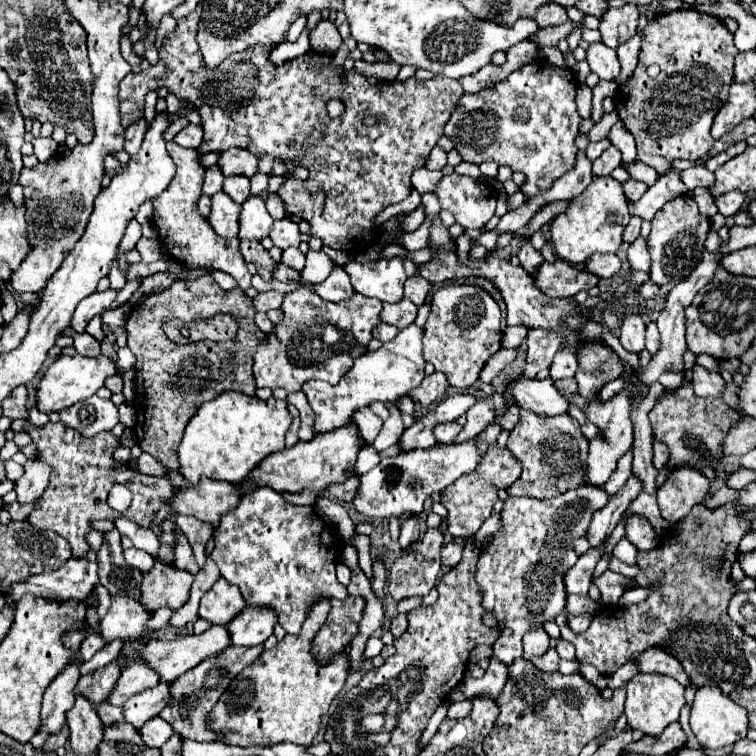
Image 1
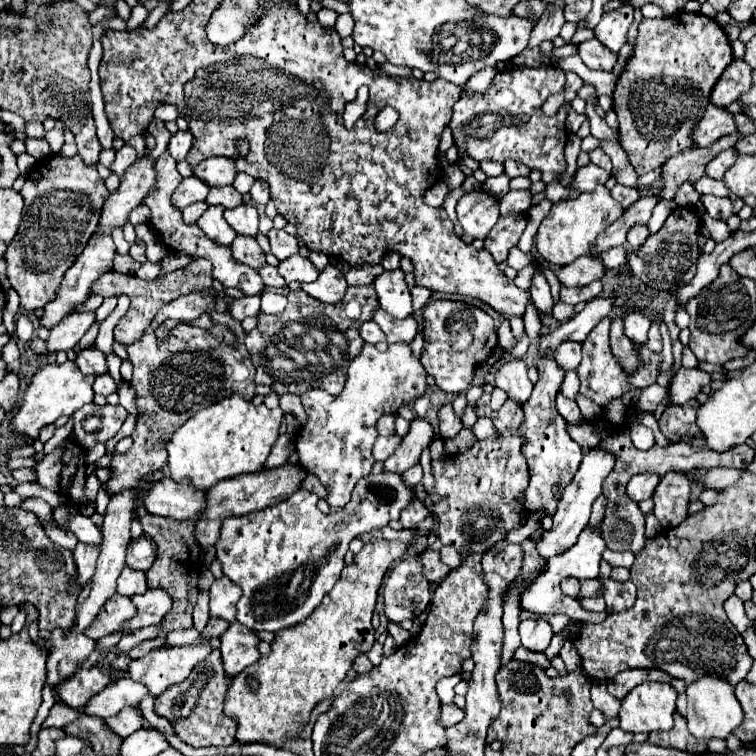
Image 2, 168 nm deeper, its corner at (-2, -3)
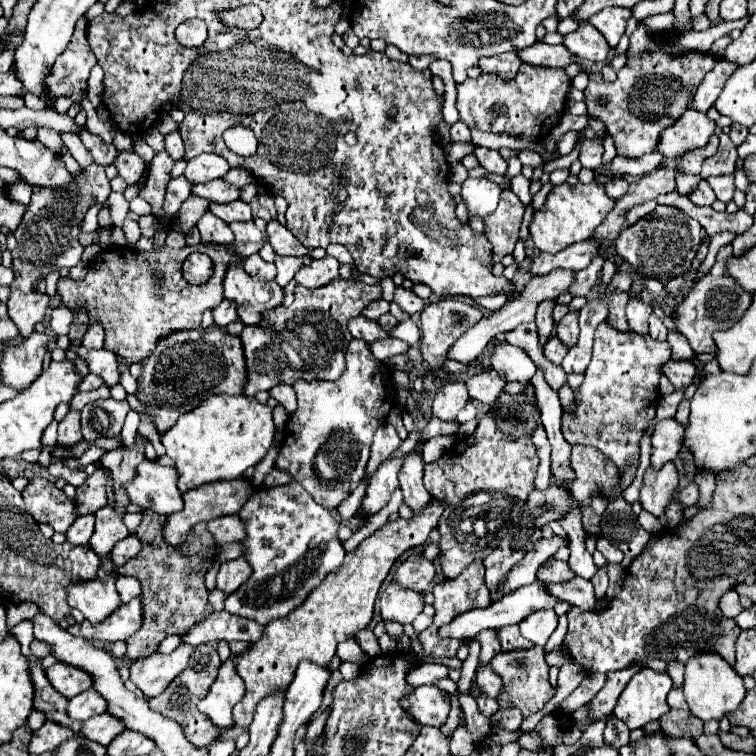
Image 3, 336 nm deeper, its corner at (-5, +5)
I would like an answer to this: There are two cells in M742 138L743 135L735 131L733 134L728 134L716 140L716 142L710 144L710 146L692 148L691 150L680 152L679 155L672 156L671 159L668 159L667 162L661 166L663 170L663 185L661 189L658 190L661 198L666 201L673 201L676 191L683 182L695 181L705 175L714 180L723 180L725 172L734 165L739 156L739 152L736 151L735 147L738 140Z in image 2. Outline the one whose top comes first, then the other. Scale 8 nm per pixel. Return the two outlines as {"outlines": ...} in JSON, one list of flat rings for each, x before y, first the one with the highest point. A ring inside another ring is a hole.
{"outlines":[[[733,132,723,136,716,142,703,148,692,148,679,155,672,156,667,162,661,166,663,170,663,185,658,190,663,200,673,201,676,191,683,182,695,181,705,176,705,170,708,162,712,160,718,153,723,150,735,149,738,140,743,135,740,132]],[[736,149,723,150,708,162,705,175,714,180,723,180,725,172,736,162,739,152]]]}

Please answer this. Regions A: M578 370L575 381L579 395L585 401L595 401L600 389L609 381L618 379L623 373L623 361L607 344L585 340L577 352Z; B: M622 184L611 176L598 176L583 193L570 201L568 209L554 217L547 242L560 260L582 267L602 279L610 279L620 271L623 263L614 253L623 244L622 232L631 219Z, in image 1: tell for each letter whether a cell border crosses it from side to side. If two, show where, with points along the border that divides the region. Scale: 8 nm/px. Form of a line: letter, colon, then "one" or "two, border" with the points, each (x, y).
A: one
B: two, border (613, 254), (611, 252), (595, 252), (582, 266)

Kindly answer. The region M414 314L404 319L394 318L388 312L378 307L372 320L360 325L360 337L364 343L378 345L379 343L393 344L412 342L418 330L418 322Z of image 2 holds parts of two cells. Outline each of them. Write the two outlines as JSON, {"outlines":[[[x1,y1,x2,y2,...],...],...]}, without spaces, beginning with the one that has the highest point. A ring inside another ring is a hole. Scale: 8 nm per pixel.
{"outlines":[[[378,307,378,310,373,314,372,320,386,334,388,345,398,342,412,342,417,331,419,331,418,322,413,313,404,319,398,319,388,315,388,312]],[[368,320,359,328,360,337,364,343,378,345,379,343,387,343,387,336,382,332,380,326,374,320]]]}

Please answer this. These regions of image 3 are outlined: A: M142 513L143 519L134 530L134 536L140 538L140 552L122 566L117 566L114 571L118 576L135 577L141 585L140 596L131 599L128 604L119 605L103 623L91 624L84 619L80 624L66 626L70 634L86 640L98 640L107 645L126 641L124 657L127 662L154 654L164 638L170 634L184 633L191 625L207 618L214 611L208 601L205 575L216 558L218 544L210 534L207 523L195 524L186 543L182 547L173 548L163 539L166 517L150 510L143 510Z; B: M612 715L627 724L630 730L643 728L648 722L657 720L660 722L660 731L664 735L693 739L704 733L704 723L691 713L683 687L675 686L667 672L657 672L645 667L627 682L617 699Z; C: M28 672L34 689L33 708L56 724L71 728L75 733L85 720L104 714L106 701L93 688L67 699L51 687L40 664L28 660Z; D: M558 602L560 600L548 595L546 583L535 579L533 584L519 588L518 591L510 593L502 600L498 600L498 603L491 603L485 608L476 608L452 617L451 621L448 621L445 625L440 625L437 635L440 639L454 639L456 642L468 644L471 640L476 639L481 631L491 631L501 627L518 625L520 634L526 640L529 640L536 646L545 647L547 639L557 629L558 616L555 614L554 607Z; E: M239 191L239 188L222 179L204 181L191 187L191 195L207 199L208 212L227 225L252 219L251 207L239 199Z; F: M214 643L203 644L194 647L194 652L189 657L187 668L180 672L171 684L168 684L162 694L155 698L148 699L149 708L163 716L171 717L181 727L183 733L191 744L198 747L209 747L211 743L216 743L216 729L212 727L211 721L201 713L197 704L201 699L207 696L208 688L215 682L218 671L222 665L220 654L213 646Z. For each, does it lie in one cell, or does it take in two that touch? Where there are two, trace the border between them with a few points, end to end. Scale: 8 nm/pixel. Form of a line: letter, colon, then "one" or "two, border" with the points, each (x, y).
A: two, border (140, 596), (139, 599), (142, 606), (141, 622), (139, 627), (125, 640)
B: two, border (674, 685), (667, 694), (669, 709), (659, 720)
C: two, border (68, 699), (66, 714), (71, 719), (81, 723)
D: two, border (553, 609), (536, 609), (517, 624)
E: two, border (239, 200), (234, 199), (225, 203), (209, 203)
F: one

